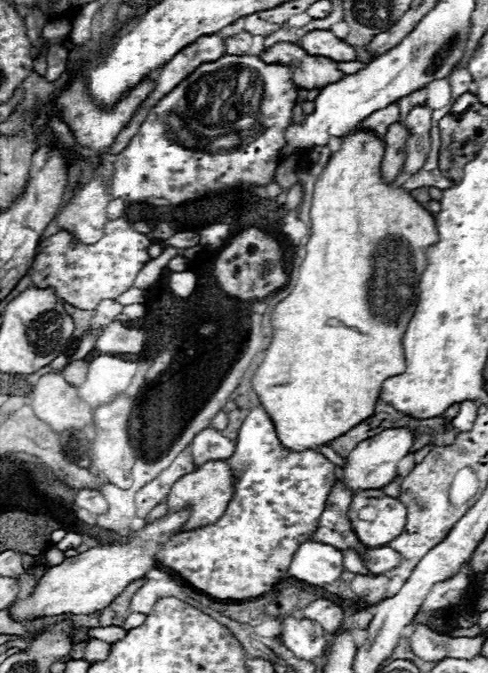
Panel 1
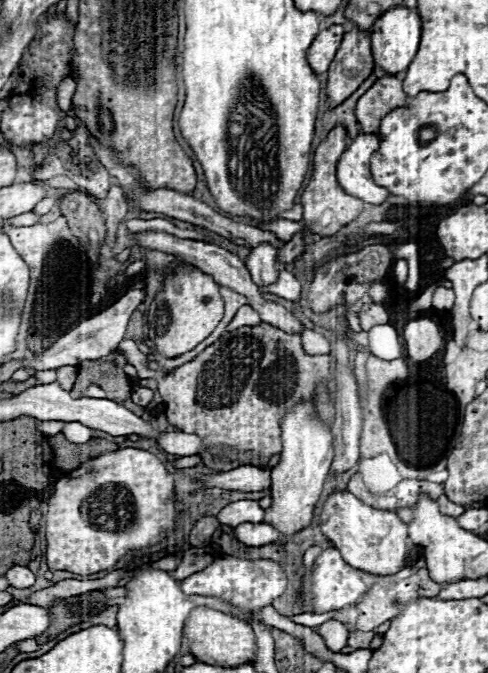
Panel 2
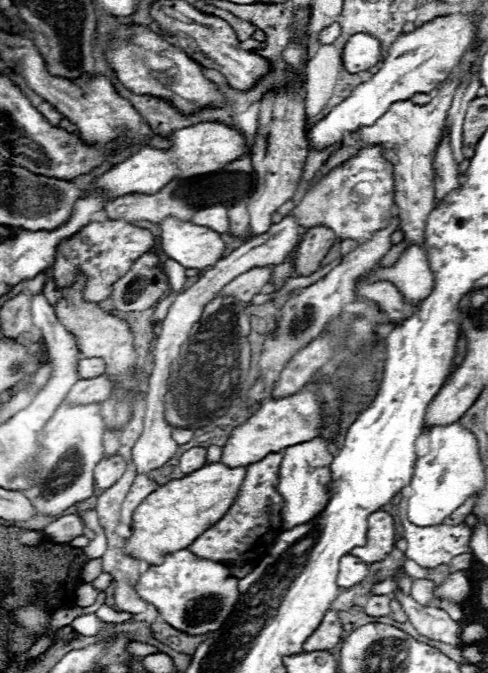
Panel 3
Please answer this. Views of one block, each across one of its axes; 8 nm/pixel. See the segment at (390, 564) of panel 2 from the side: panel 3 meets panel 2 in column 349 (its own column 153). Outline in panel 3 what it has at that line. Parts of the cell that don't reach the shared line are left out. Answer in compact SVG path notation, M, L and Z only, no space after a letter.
M222 462L204 464L200 470L180 478L170 480L154 494L150 494L134 512L132 536L126 538L126 552L146 560L148 564L160 564L166 554L178 552L190 546L206 528L218 522L226 510L234 504L238 496L238 486L242 486L248 466L228 468Z

